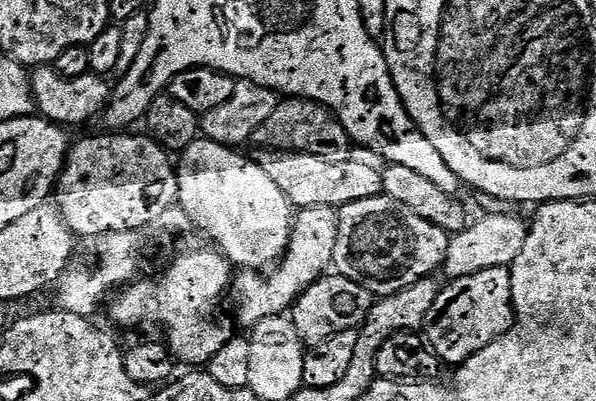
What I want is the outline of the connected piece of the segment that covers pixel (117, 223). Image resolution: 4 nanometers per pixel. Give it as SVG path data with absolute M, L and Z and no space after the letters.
M145 133L109 134L76 140L55 184L55 206L77 237L111 230L140 232L177 203L177 169L170 152Z

